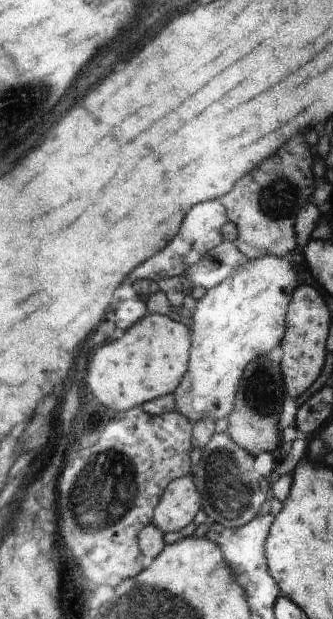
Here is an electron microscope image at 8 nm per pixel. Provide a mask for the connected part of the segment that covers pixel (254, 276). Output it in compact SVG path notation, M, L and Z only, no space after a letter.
M261 257L247 261L241 269L237 269L227 281L221 285L209 289L201 301L197 301L197 307L193 311L193 353L189 361L189 373L181 381L181 387L175 391L177 407L181 413L193 419L193 423L199 423L205 417L213 419L229 419L235 411L237 403L237 391L241 389L241 379L255 359L261 359L261 355L267 357L277 345L281 347L287 337L287 323L289 323L289 309L295 297L295 291L299 289L299 275L295 273L295 265L287 257Z

